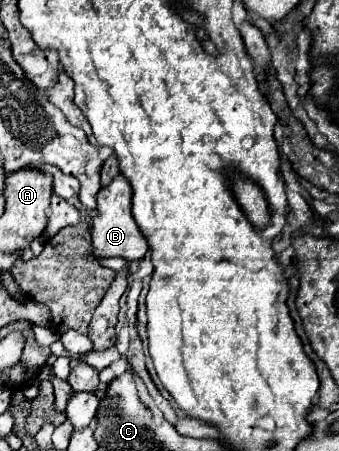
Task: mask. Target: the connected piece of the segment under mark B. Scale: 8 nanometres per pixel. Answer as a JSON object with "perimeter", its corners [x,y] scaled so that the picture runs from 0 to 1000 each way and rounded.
{"perimeter":[[[342,388],[313,415],[295,415],[283,432],[283,486],[271,512],[271,561],[265,574],[289,579],[289,570],[360,570],[372,579],[419,579],[437,557],[437,534],[401,490],[389,486],[389,419],[378,415],[378,397],[366,388]]]}

